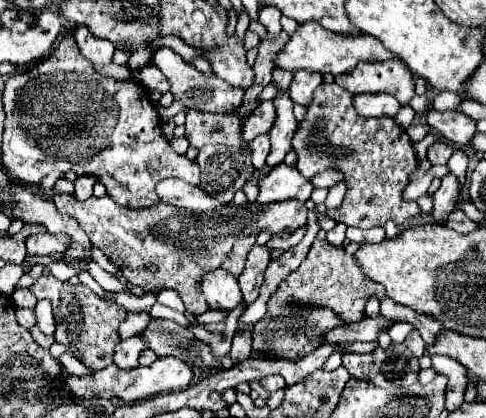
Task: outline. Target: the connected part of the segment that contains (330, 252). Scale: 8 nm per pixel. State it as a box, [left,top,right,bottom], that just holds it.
[269,241,385,323]

